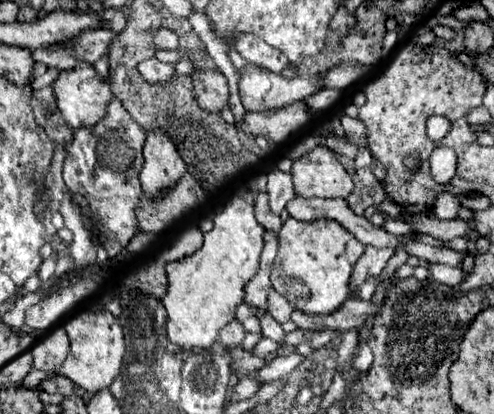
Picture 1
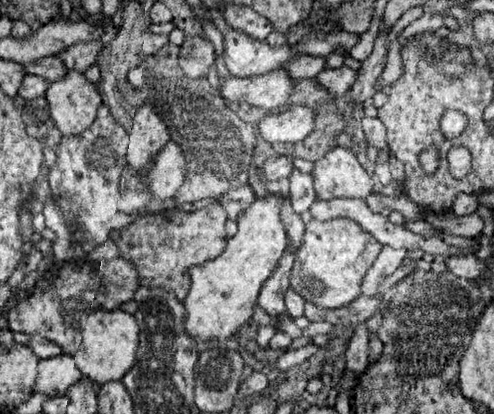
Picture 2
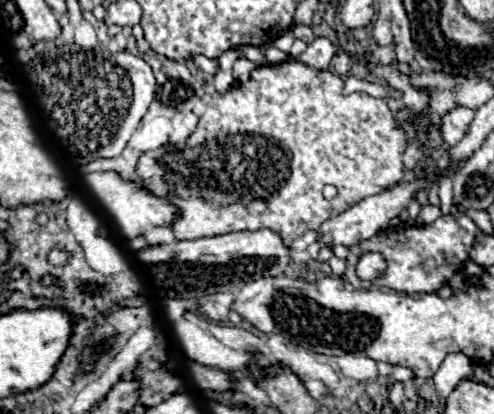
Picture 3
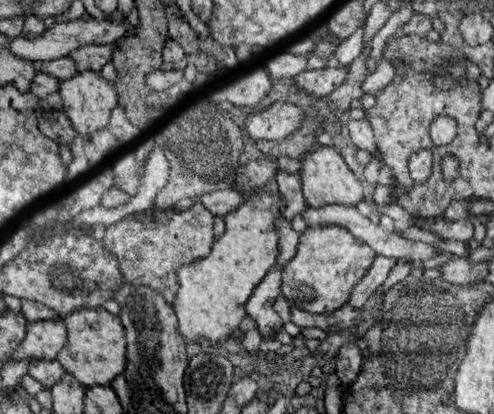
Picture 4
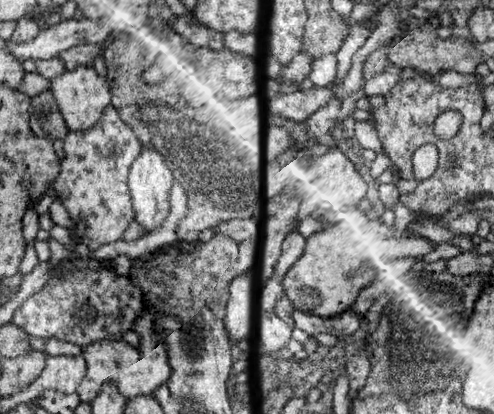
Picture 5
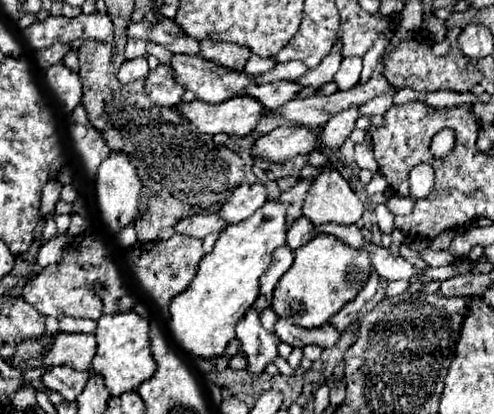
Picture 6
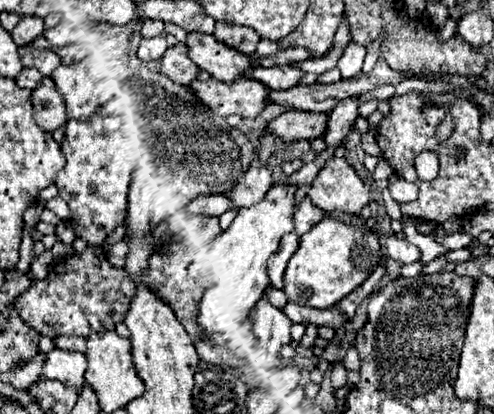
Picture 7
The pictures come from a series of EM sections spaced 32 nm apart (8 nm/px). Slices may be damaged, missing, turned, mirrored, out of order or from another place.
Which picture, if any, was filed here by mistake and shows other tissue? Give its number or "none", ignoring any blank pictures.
3

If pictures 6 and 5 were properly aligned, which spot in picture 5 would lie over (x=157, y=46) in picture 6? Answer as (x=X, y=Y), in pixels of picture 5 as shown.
(x=176, y=39)

